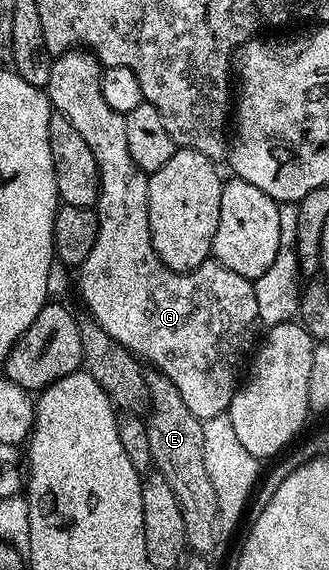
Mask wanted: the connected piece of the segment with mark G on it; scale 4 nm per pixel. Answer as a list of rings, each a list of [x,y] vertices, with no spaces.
[[[85,50],[65,52],[63,56],[53,57],[53,61],[52,74],[48,74],[44,89],[50,107],[57,115],[72,122],[76,134],[80,134],[88,150],[92,150],[92,158],[96,158],[98,167],[96,244],[88,250],[88,258],[84,258],[77,269],[78,292],[82,295],[83,306],[90,311],[87,312],[89,319],[108,330],[108,334],[139,361],[147,365],[150,363],[151,369],[169,378],[172,386],[180,392],[184,406],[188,406],[198,420],[221,416],[229,409],[234,393],[240,387],[240,377],[251,351],[250,335],[254,332],[254,324],[259,323],[253,283],[240,274],[232,274],[232,270],[217,262],[207,262],[192,274],[173,272],[160,262],[152,246],[148,226],[148,173],[136,166],[132,153],[128,151],[125,115],[112,110],[112,106],[104,102],[104,94],[100,94],[102,65]]]

